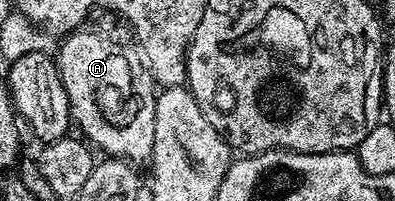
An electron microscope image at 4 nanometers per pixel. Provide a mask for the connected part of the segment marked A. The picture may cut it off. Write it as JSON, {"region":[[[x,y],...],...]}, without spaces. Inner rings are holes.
{"region":[[[89,26],[66,36],[55,59],[57,73],[65,81],[72,123],[78,124],[80,135],[90,145],[101,147],[106,157],[148,161],[155,142],[157,92],[141,53],[132,43],[124,44],[105,32],[92,32]]]}

